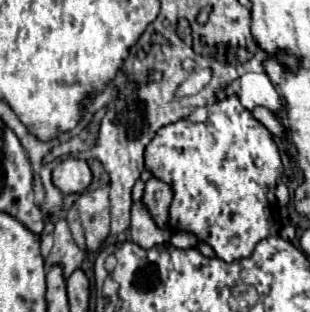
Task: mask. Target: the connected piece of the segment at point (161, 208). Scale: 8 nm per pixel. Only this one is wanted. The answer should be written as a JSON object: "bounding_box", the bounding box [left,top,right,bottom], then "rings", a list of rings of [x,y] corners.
{"bounding_box":[144,178,174,230],"rings":[[[152,178],[146,182],[146,188],[144,188],[144,204],[150,212],[150,216],[154,218],[156,226],[166,230],[168,228],[168,208],[172,204],[172,198],[174,198],[174,188],[158,178]]]}

